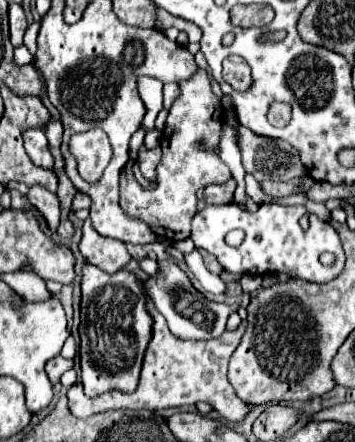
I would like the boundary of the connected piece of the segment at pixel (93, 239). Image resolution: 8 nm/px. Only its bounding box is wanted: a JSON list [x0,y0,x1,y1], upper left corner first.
[79,218,129,272]

